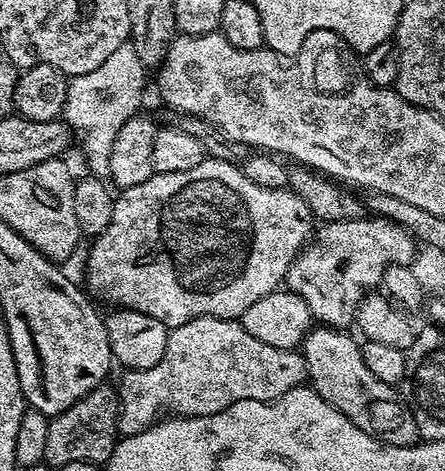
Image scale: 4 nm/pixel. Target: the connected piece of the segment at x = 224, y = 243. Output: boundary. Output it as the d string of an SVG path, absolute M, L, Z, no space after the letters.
M206 159L199 163L199 167L191 167L191 171L154 173L151 179L147 179L147 183L120 190L113 202L108 227L90 244L93 246L89 249L89 285L103 300L110 301L113 307L151 315L151 319L159 319L159 323L167 327L182 325L196 317L237 319L243 311L247 311L247 307L251 307L251 303L259 303L263 295L274 292L280 286L277 284L286 280L289 270L293 268L293 262L297 260L301 250L306 248L314 229L315 221L309 208L292 189L264 189L259 187L259 183L251 183L251 179L247 179L247 175L243 175L243 171L234 162Z

